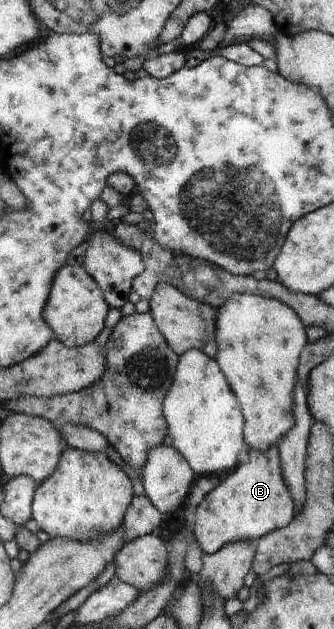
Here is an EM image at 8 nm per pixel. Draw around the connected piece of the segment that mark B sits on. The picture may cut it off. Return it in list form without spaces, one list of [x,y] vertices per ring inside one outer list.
[[[271,445],[267,450],[250,449],[249,462],[238,464],[232,471],[221,477],[220,483],[213,489],[203,502],[196,508],[195,514],[190,517],[194,536],[199,542],[203,553],[217,552],[224,544],[233,541],[257,541],[264,534],[287,526],[296,515],[294,500],[286,489],[284,481],[280,450],[277,445]]]

